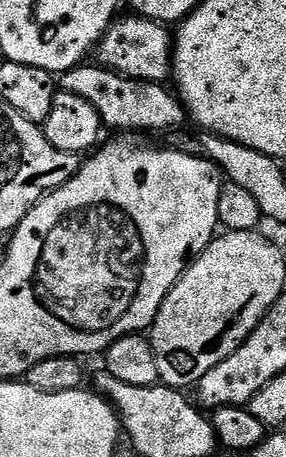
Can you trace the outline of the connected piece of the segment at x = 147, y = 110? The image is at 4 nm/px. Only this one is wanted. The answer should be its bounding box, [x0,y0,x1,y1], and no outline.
[61,63,188,131]

